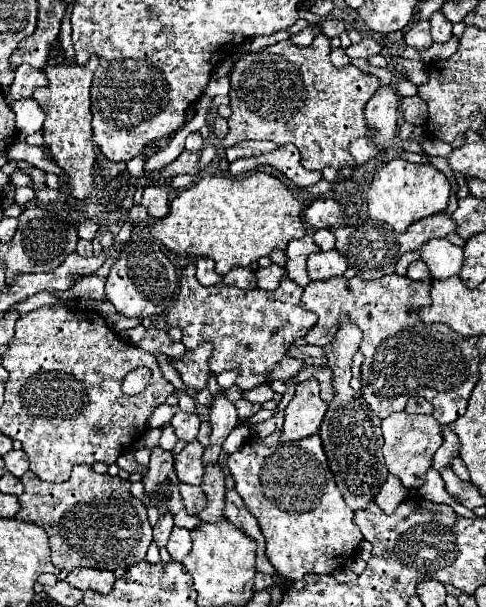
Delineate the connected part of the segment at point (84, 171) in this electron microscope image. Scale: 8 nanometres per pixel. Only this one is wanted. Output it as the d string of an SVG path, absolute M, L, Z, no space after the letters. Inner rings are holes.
M97 57L89 59L85 67L73 65L49 65L45 67L45 75L49 79L49 85L43 89L37 89L33 93L33 99L39 103L39 107L45 111L45 123L43 123L43 139L49 147L49 153L53 161L63 169L63 175L67 177L67 185L71 191L71 197L77 201L85 201L93 191L93 169L97 161L95 145L93 145L93 131L91 131L91 109L89 109L89 89L91 79L97 69Z

